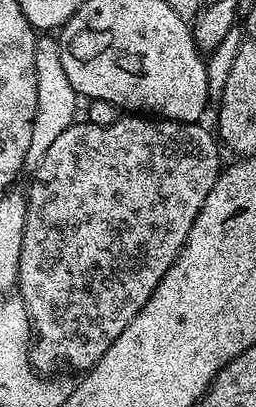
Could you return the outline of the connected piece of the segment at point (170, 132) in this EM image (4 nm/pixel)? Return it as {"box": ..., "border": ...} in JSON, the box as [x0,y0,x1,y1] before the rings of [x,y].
{"box":[17,114,224,374],"border":[[[126,114],[116,122],[112,122],[112,126],[96,126],[89,122],[75,122],[71,128],[57,133],[53,138],[54,141],[46,148],[46,153],[38,160],[38,165],[34,168],[34,177],[30,180],[30,188],[26,192],[26,221],[24,222],[24,246],[20,246],[20,270],[18,271],[18,287],[17,295],[21,297],[27,312],[30,315],[30,323],[33,325],[33,343],[30,349],[31,366],[35,371],[41,374],[54,374],[59,370],[58,360],[62,364],[67,364],[70,368],[82,368],[81,370],[89,370],[96,366],[96,362],[100,362],[100,358],[104,358],[104,354],[108,354],[108,346],[112,346],[112,342],[116,342],[116,338],[120,338],[120,334],[124,334],[124,330],[128,326],[128,322],[132,322],[132,318],[136,318],[136,314],[140,314],[140,310],[148,302],[148,298],[152,298],[152,294],[156,290],[156,286],[160,286],[160,282],[164,278],[164,274],[168,274],[168,270],[172,266],[172,262],[176,262],[176,258],[180,254],[180,250],[186,245],[188,238],[188,230],[192,230],[192,222],[196,222],[196,214],[200,214],[200,206],[204,206],[204,198],[208,198],[208,190],[212,190],[212,186],[218,180],[218,174],[224,167],[224,160],[218,157],[219,141],[216,139],[215,133],[210,132],[206,128],[201,128],[201,123],[179,124],[177,120],[163,120],[161,118],[147,118],[142,114]]]}

